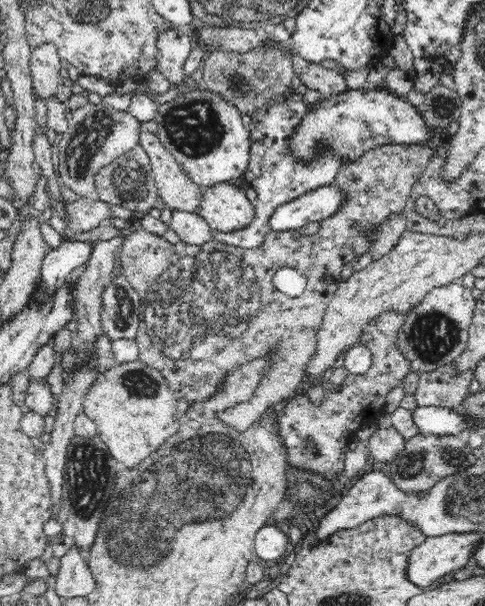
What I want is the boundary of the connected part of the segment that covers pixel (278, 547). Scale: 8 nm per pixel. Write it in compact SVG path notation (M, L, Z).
M268 524L261 528L255 536L255 552L258 559L269 564L278 564L288 548L289 538L282 526Z

